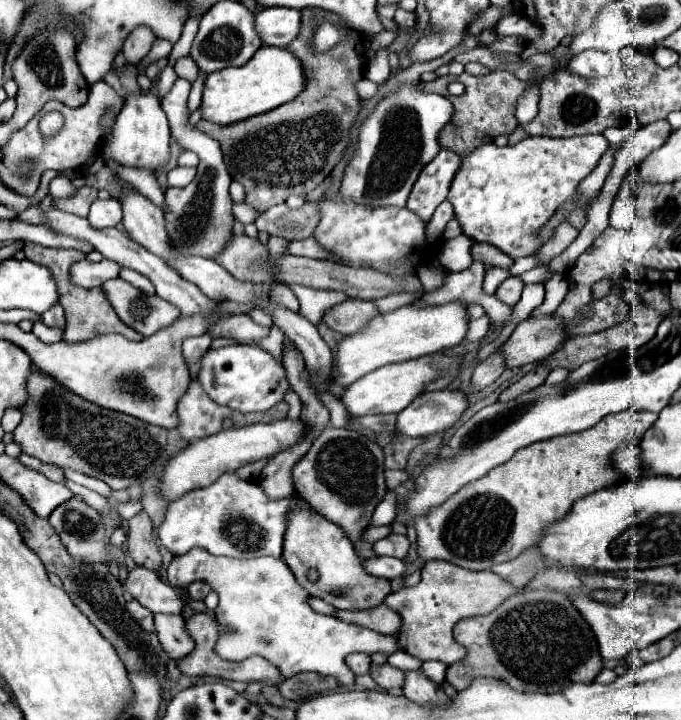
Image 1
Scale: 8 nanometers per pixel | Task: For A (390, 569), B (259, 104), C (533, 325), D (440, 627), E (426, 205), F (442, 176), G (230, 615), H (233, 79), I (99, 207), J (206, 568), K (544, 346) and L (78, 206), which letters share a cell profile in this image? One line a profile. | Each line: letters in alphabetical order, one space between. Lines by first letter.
A
B H
C K
D
E F
G J
I
L

